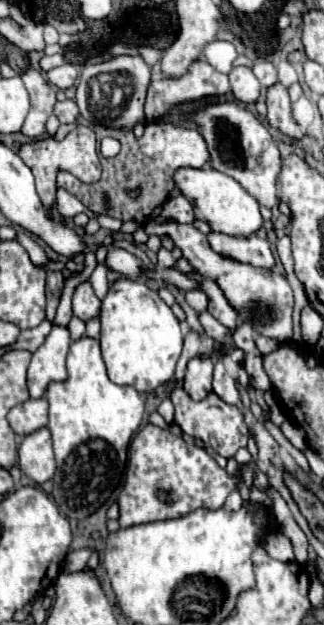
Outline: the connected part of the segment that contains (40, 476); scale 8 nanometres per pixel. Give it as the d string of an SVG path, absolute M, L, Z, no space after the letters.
M46 427L26 435L18 449L20 457L20 469L26 477L30 477L36 483L44 483L52 479L56 463L52 453L52 435Z

